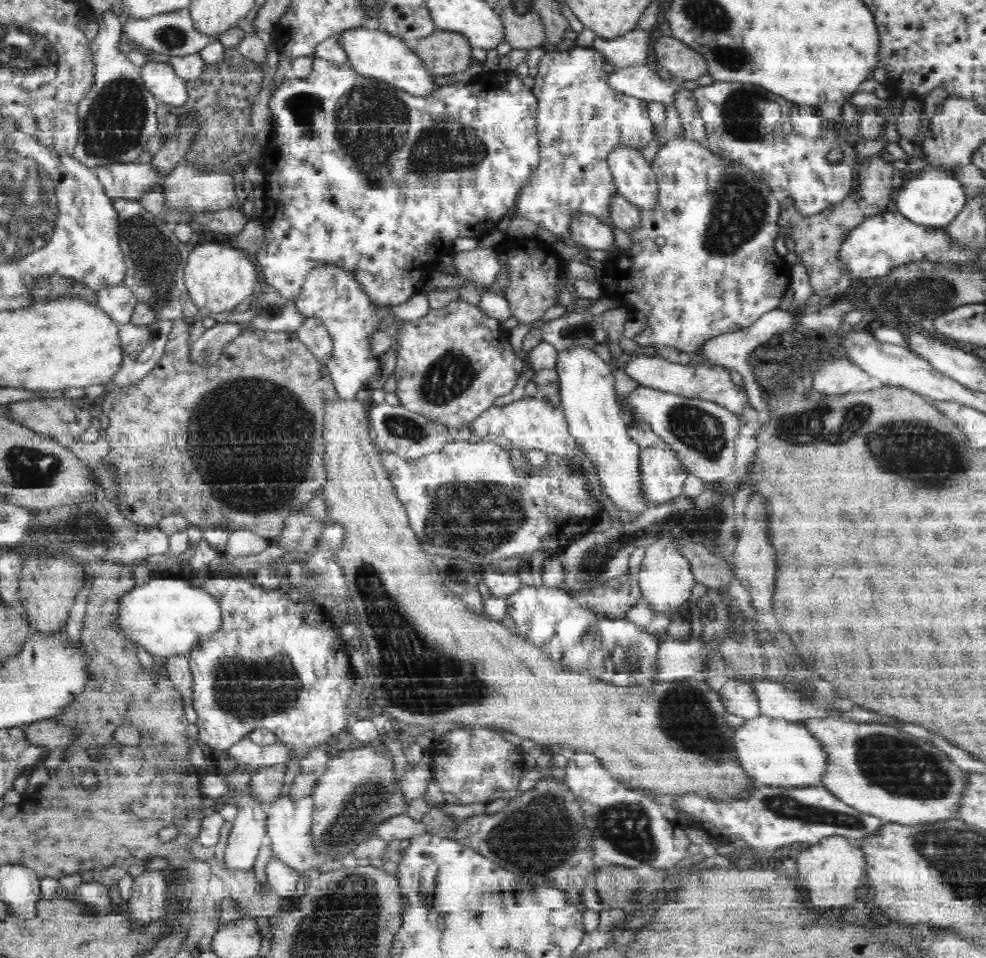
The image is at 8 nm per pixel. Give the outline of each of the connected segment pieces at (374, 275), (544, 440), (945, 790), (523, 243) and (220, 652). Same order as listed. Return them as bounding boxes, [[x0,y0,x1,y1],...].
[[253,59,540,305],[471,396,587,464],[803,717,970,825],[496,236,564,324],[189,573,356,751]]

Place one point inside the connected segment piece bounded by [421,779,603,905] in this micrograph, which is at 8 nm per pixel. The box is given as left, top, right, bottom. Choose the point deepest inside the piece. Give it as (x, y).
(540, 836)

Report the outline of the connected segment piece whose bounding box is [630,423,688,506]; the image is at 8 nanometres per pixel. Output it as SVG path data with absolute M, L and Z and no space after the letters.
M647 424L631 426L631 437L639 446L640 474L642 476L643 496L651 506L658 506L670 502L676 496L683 494L682 486L688 476L685 466L680 462L676 453L663 441L662 437L656 436Z

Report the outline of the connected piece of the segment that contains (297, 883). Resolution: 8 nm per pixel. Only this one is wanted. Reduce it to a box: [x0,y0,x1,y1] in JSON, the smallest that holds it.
[264,858,302,897]

